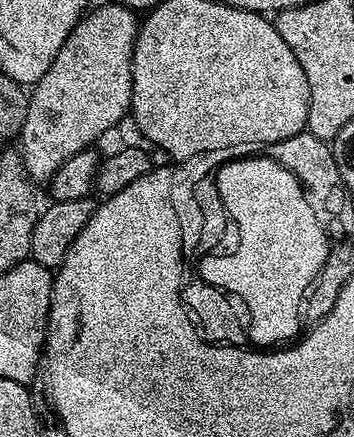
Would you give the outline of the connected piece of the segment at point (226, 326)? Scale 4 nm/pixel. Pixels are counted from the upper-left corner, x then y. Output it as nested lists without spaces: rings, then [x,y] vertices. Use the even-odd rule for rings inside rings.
[[[225,193],[221,196],[221,217],[223,217],[223,235],[217,235],[217,239],[203,249],[199,255],[191,255],[187,261],[187,273],[194,282],[207,285],[207,301],[205,305],[185,305],[187,315],[193,321],[195,331],[203,343],[207,343],[216,349],[233,349],[233,353],[253,353],[253,357],[281,357],[281,353],[293,353],[293,349],[301,349],[309,337],[313,337],[313,328],[302,328],[301,332],[296,333],[291,339],[278,339],[274,341],[257,341],[257,337],[252,335],[253,309],[249,309],[249,301],[241,297],[241,293],[233,293],[233,289],[225,289],[225,285],[217,285],[217,281],[209,284],[209,277],[205,277],[205,261],[221,261],[221,257],[234,257],[241,253],[241,224],[236,223],[236,217],[233,217],[233,209],[225,205]]]

